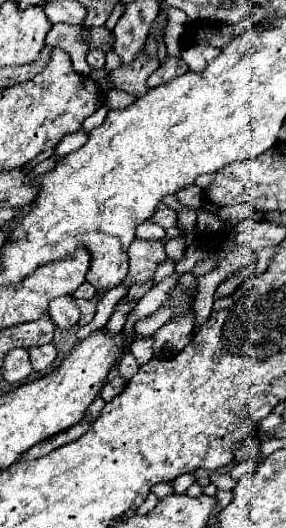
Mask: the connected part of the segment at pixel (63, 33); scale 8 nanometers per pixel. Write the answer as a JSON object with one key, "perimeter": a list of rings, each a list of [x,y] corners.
{"perimeter":[[[54,24],[52,30],[48,32],[46,36],[46,46],[54,48],[54,46],[60,46],[60,48],[66,48],[66,52],[70,54],[72,58],[72,64],[74,64],[74,70],[80,74],[80,76],[88,76],[90,74],[90,66],[86,62],[86,44],[80,42],[80,34],[82,28],[72,28],[72,26],[66,26],[66,24]]]}

